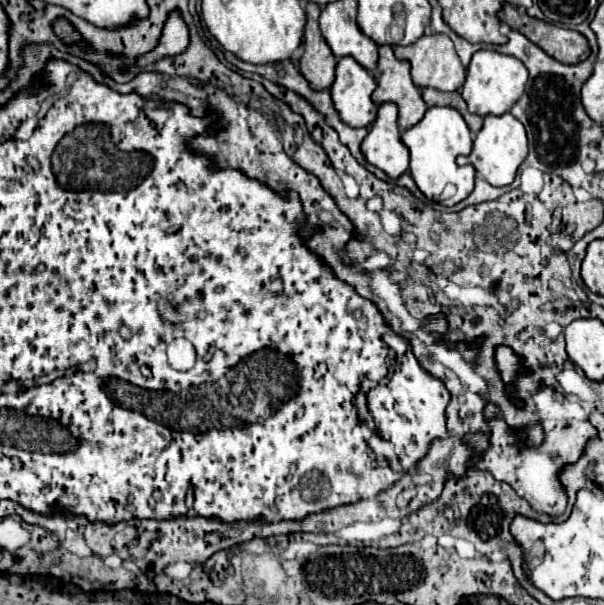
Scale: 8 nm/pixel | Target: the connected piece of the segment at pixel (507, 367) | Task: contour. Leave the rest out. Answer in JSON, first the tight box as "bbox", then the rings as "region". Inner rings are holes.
{"bbox":[496,346,524,390],"region":[[[500,346],[496,348],[496,364],[502,374],[502,380],[506,382],[506,390],[510,390],[510,382],[520,370],[524,370],[524,366],[520,366],[520,358],[508,346]]]}

